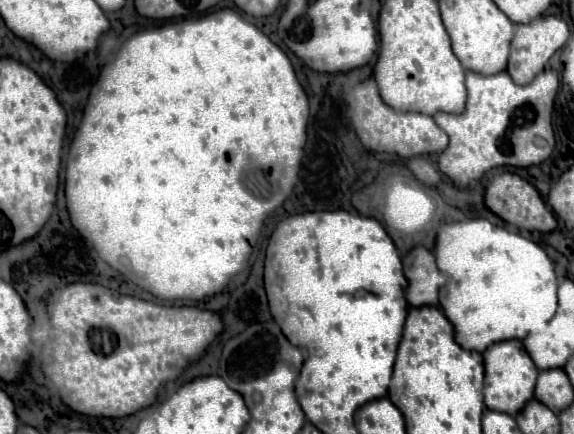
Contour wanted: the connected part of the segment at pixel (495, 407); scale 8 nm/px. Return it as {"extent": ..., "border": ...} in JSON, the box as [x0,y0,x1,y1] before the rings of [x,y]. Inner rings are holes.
{"extent":[482,339,538,417],"border":[[[518,339],[494,343],[492,347],[488,347],[488,351],[482,353],[482,357],[486,367],[483,380],[484,405],[492,411],[504,411],[514,417],[516,411],[520,411],[520,407],[524,407],[524,403],[534,395],[534,385],[538,377],[536,365]]]}

